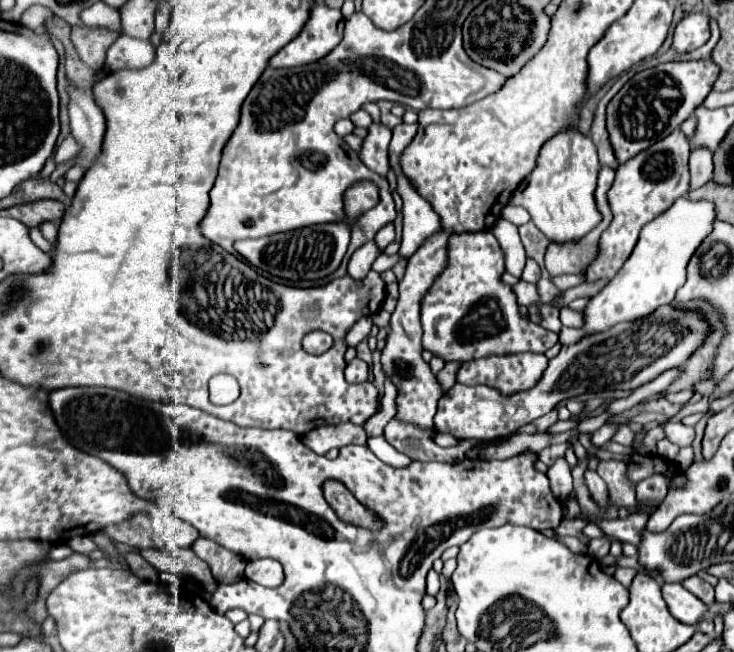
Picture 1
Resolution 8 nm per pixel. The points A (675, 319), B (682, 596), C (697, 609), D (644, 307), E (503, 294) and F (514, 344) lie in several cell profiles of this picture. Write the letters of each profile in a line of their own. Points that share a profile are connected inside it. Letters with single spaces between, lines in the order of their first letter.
A
B C
D
E F

